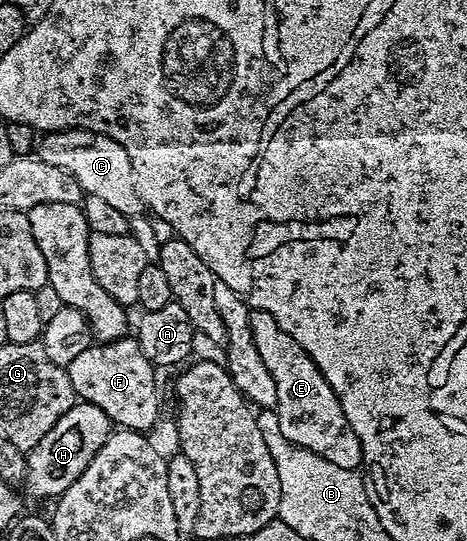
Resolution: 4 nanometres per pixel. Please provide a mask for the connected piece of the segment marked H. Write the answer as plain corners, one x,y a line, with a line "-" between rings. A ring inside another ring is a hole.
75,402
72,409
64,413
56,425
44,435
43,440
27,452
24,488
36,499
58,498
80,477
113,429
112,421
99,406

